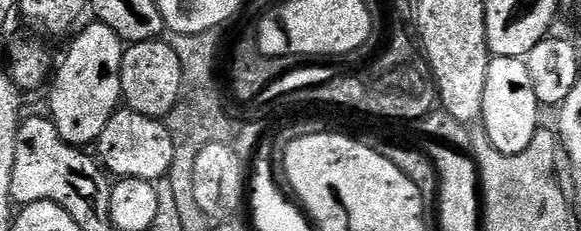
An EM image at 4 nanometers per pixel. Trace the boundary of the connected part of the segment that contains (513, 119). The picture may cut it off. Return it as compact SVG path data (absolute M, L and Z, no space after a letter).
M492 57L485 76L481 121L497 152L505 154L525 152L541 125L539 113L541 107L537 95L533 93L533 79L529 76L526 61L521 58Z

